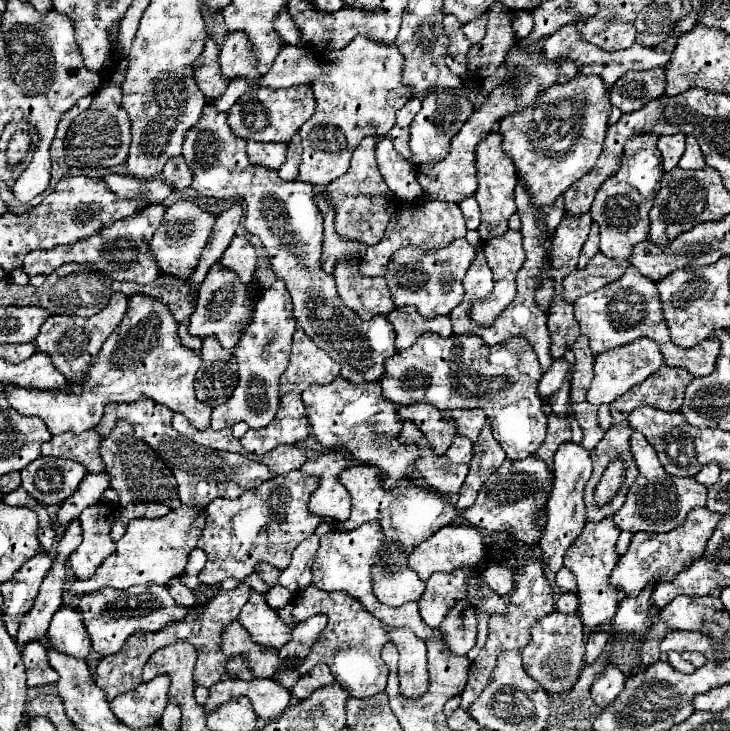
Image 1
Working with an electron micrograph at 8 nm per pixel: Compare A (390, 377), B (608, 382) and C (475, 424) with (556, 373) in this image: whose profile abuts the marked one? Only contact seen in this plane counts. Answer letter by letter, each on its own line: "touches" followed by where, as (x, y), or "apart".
A: touches (537, 386)
B: apart
C: apart

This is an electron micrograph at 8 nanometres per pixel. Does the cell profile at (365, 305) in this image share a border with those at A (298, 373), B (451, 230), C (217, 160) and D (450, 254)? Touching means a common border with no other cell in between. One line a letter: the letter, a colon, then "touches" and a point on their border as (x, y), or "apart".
A: apart
B: touches (363, 273)
C: touches (349, 307)
D: touches (389, 292)

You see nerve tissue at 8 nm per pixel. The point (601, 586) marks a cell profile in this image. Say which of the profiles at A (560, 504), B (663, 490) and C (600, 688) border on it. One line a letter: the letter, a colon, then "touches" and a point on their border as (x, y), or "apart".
A: touches (571, 543)
B: touches (615, 525)
C: apart

